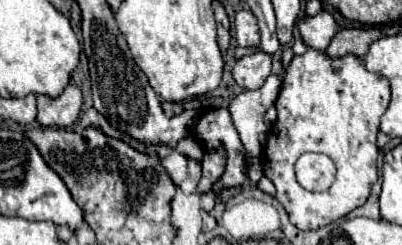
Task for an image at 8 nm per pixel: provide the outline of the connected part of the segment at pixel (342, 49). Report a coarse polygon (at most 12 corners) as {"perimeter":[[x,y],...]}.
{"perimeter":[[341,29],[327,57],[365,57],[383,29]]}

